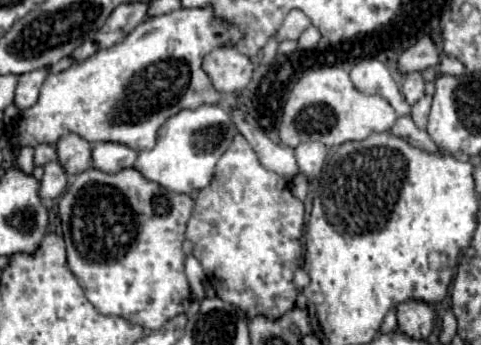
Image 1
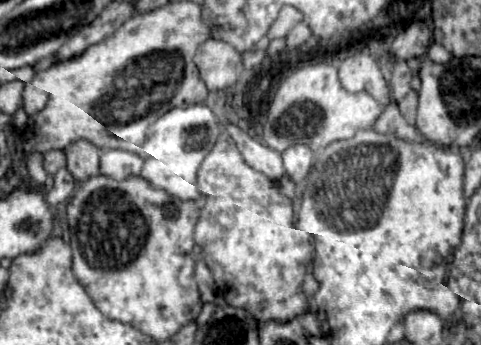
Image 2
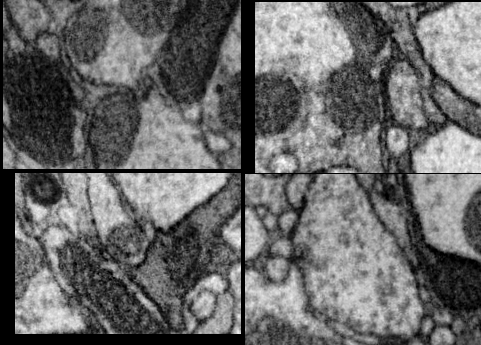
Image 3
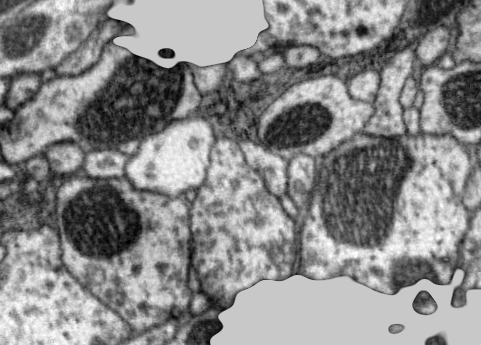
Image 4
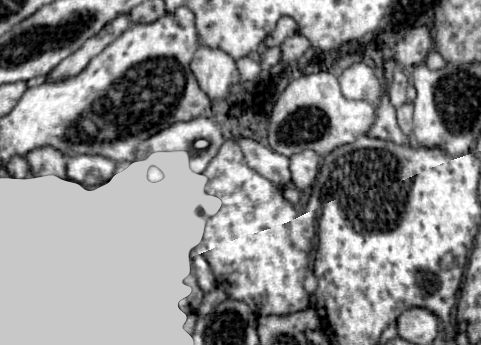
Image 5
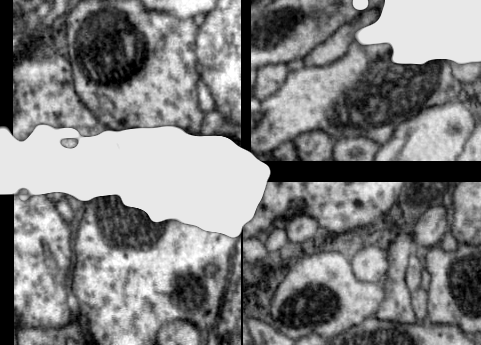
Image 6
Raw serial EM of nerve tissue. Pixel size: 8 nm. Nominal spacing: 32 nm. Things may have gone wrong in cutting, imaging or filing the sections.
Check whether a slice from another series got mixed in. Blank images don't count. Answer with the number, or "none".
3

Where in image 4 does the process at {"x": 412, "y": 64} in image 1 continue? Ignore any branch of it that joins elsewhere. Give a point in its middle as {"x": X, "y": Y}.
{"x": 429, "y": 50}

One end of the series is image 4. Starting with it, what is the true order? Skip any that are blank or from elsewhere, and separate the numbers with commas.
4, 6, 5, 2, 1

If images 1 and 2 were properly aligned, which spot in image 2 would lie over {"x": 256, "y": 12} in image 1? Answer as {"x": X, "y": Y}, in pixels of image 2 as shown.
{"x": 251, "y": 5}

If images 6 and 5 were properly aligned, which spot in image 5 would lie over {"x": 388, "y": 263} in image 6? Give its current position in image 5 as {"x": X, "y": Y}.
{"x": 374, "y": 82}

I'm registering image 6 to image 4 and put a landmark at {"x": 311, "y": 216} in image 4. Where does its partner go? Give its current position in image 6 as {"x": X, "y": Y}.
{"x": 86, "y": 223}

